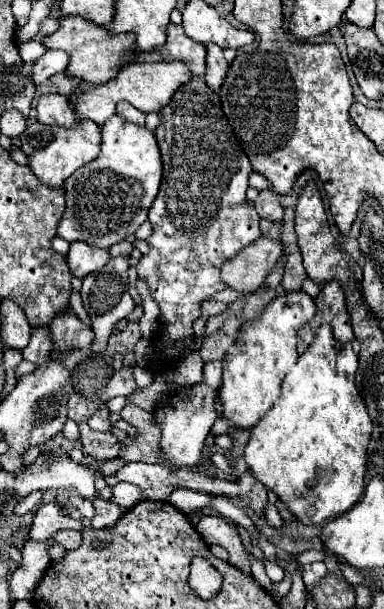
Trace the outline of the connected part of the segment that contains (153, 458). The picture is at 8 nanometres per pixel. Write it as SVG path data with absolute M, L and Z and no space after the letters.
M126 405L120 411L122 419L132 427L140 429L140 435L130 441L130 445L122 453L122 461L144 461L144 463L160 463L160 429L152 413L144 413L136 405Z

